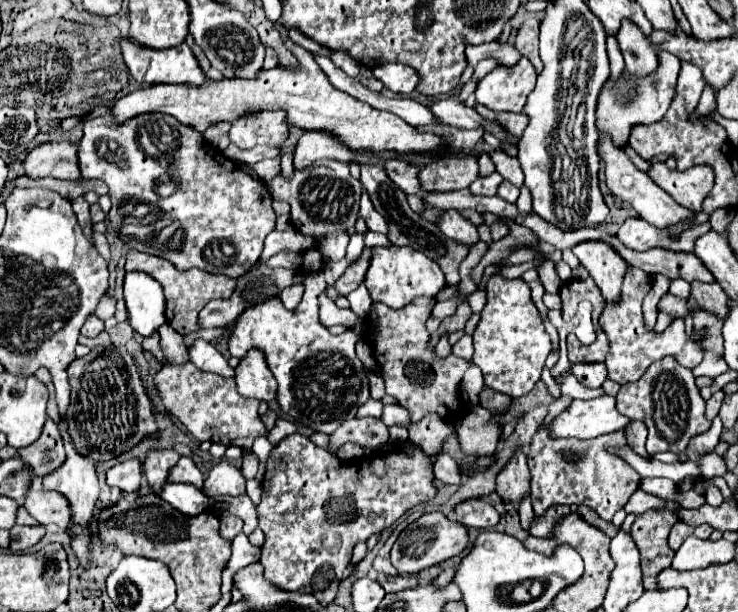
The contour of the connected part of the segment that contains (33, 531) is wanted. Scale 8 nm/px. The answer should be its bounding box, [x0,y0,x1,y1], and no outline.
[10,526,46,552]

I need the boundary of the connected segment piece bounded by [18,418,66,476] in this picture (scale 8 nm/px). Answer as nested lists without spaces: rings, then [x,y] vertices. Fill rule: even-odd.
[[[48,418],[40,438],[30,446],[18,450],[18,456],[28,468],[32,468],[36,476],[46,476],[58,470],[66,460],[66,450],[58,426]]]

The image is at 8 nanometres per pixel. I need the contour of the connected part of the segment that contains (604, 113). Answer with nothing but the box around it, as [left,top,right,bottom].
[596,50,680,148]

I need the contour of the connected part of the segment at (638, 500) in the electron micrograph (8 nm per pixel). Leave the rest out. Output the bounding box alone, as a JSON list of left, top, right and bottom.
[624,490,666,516]

